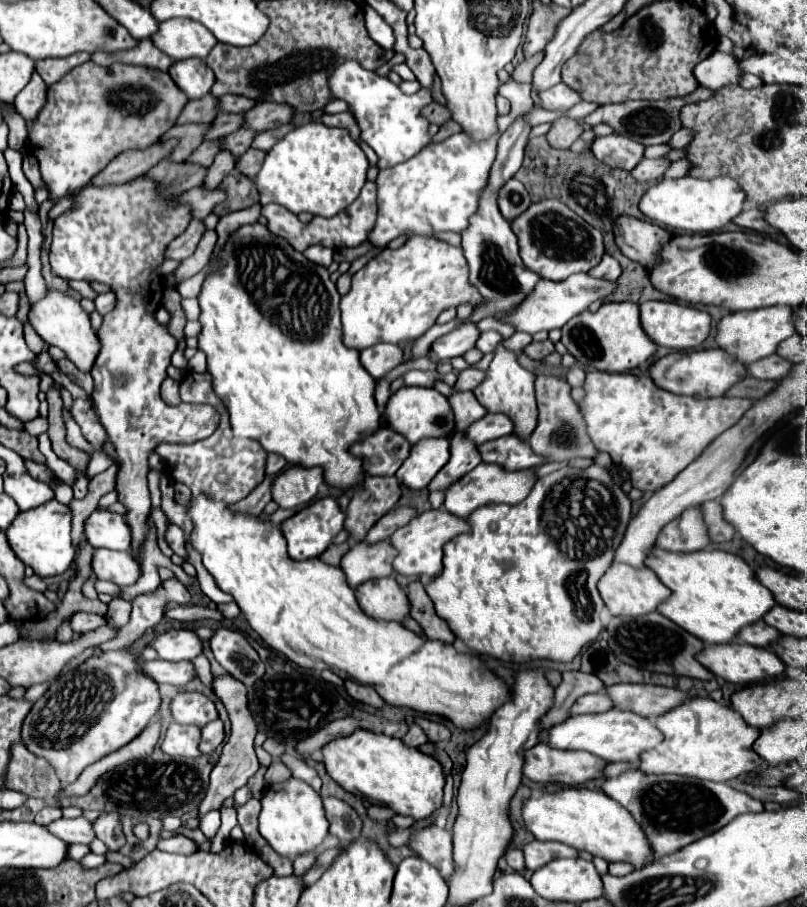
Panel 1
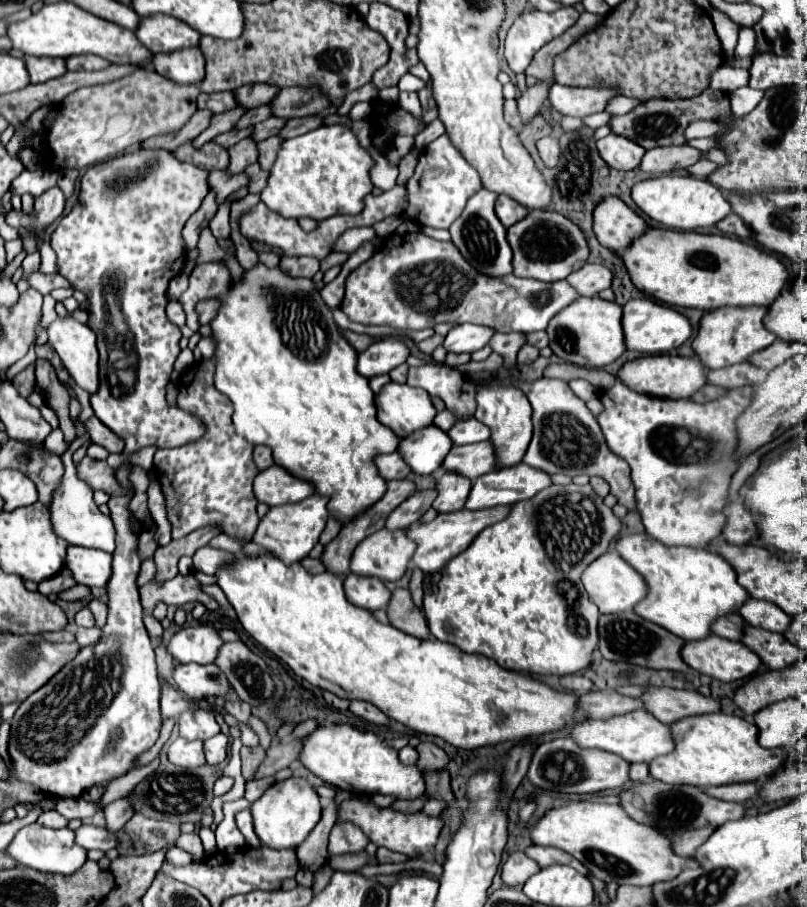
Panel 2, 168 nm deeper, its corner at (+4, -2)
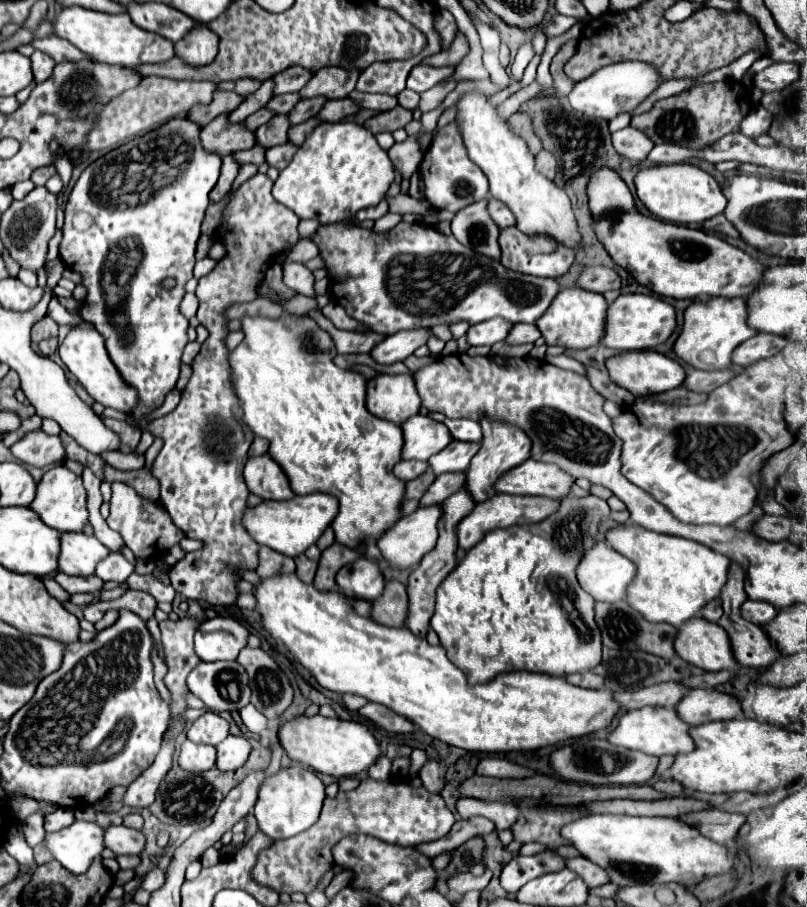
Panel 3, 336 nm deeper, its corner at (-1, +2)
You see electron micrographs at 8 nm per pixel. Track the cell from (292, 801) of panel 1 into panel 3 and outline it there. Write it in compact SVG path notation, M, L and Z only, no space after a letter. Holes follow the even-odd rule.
M282 768L278 774L266 778L258 792L258 802L254 806L254 816L258 820L258 828L268 834L272 840L282 840L296 836L308 830L320 816L324 802L324 784L322 780L308 768Z

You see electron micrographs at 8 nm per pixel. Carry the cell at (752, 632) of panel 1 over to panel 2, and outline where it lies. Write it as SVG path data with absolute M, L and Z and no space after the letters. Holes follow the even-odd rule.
M731 614L731 616L721 616L719 620L715 620L715 624L711 626L711 632L721 638L741 640L743 626L745 626L745 620L739 614Z

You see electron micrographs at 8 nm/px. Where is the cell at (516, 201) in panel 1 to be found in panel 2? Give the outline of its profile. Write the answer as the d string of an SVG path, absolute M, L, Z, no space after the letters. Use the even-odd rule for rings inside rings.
M499 196L495 202L495 214L503 226L511 226L523 220L523 216L527 216L527 210L519 202L511 200L509 196Z

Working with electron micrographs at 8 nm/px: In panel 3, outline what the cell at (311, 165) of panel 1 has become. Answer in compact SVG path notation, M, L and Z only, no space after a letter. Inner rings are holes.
M324 122L306 138L292 162L280 172L272 196L302 220L314 218L322 224L334 224L356 216L362 208L376 206L392 180L392 162L368 128L356 122Z

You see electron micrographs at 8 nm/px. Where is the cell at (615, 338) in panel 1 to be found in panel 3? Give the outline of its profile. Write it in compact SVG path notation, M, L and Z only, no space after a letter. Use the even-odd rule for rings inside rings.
M564 288L564 292L556 296L556 300L548 308L548 312L536 322L536 326L542 332L548 346L556 344L572 350L586 350L602 344L602 338L606 336L606 316L608 302L602 294L588 292L582 288Z

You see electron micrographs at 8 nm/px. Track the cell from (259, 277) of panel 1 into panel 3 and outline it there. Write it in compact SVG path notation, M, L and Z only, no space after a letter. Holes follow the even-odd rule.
M282 312L282 316L276 320L266 318L266 316L244 316L242 318L242 332L244 332L244 342L240 342L230 352L230 358L228 358L230 360L230 382L232 382L232 388L238 396L238 400L240 400L240 406L242 406L242 422L254 432L254 436L266 438L270 442L268 454L284 468L284 472L292 484L292 490L296 494L312 494L312 492L324 492L324 494L332 494L332 496L336 494L336 498L340 502L338 516L332 520L336 542L356 544L356 540L360 540L360 536L368 536L368 548L364 550L364 554L368 558L374 558L376 556L376 536L380 536L380 532L386 532L388 528L392 528L392 524L396 524L396 520L400 518L398 506L400 506L400 500L404 494L404 482L392 474L392 468L400 460L400 452L402 452L402 444L404 444L402 442L402 428L396 424L388 424L384 420L376 420L376 416L372 416L368 412L368 408L366 408L366 378L356 370L338 368L334 364L334 358L338 352L336 352L332 336L326 330L322 330L318 326L318 322L314 318L310 318L308 314L298 316L292 312Z

